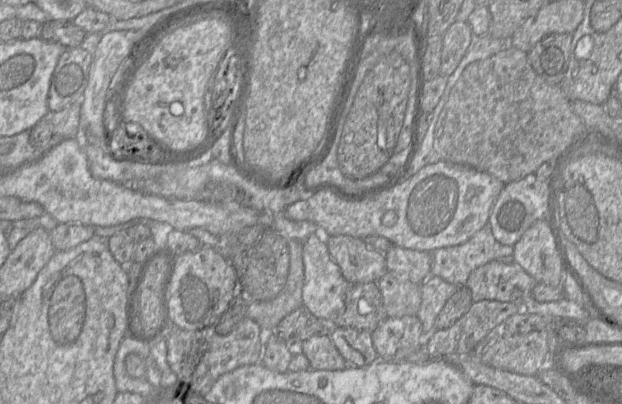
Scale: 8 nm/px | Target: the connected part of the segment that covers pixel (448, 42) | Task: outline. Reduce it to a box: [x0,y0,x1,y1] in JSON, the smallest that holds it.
[440,21,472,76]

